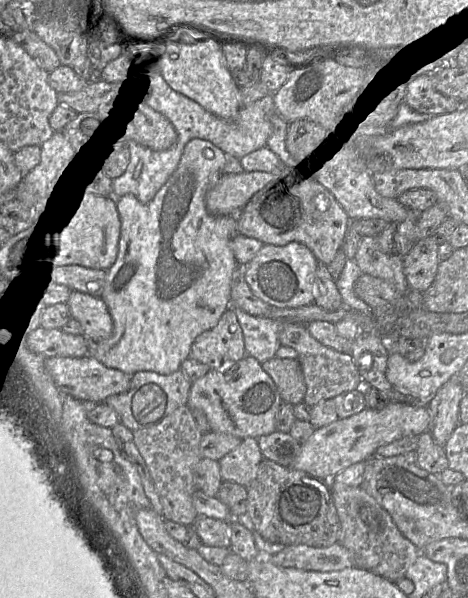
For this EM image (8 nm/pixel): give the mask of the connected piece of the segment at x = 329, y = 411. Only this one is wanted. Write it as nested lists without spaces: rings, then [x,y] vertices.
[[[362,389],[344,392],[336,397],[320,401],[310,407],[311,425],[321,428],[335,421],[345,419],[366,408]]]

